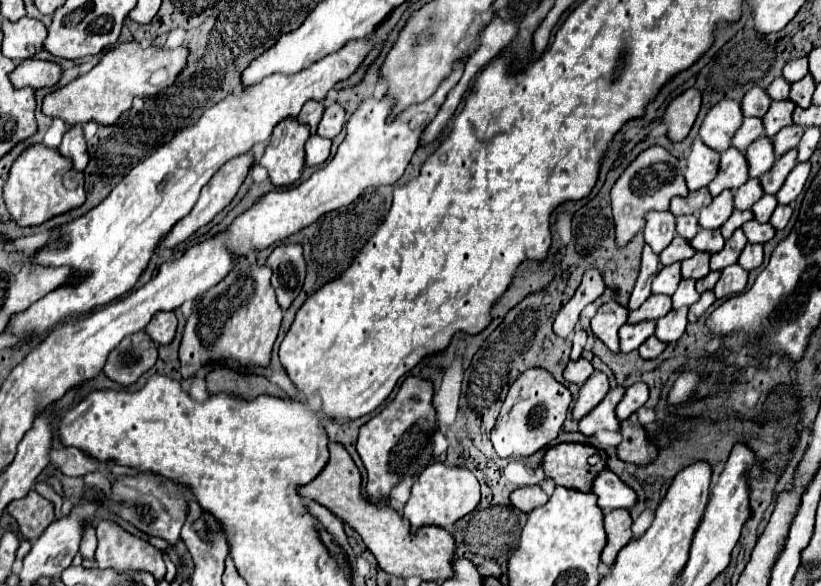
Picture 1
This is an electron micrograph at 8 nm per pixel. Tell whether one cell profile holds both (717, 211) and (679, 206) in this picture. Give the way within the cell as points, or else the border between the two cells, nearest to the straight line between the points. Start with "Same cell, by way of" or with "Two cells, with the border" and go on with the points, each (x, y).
Two cells, with the border (696, 215), (700, 210), (703, 210), (703, 207), (708, 207), (714, 198)

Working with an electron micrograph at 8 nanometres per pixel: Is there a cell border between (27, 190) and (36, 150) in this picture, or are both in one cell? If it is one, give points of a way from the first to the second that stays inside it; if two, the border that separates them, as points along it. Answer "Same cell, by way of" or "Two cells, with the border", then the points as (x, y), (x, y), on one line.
Same cell, by way of (25, 178)

